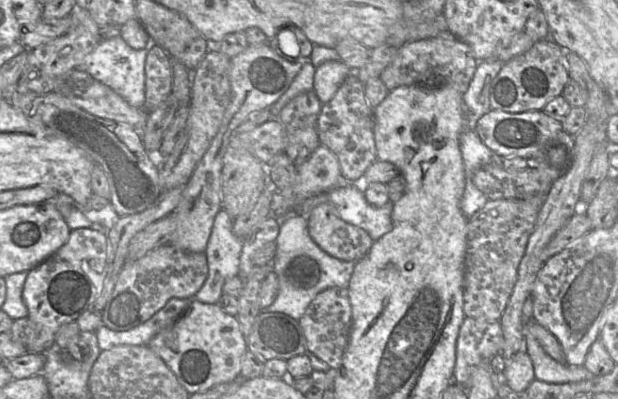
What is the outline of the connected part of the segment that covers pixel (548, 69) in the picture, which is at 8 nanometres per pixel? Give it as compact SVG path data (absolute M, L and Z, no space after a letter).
M547 38L536 42L524 54L504 63L490 86L491 109L510 113L542 110L553 98L561 96L570 80L564 52L561 46Z

